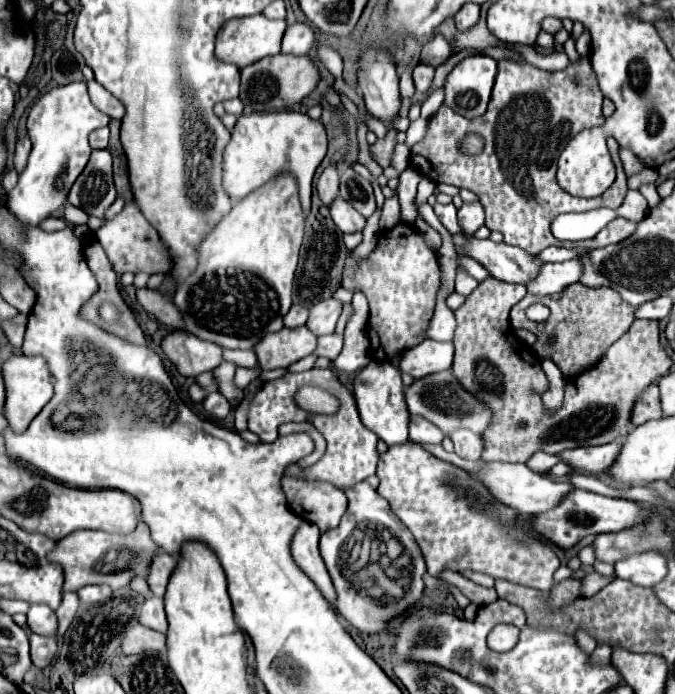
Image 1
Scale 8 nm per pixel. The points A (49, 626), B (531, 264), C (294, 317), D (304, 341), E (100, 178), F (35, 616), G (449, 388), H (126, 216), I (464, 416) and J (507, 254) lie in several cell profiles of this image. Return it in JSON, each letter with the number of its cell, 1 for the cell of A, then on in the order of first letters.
{"A":1,"B":2,"C":3,"D":4,"E":5,"F":1,"G":6,"H":7,"I":6,"J":2}

